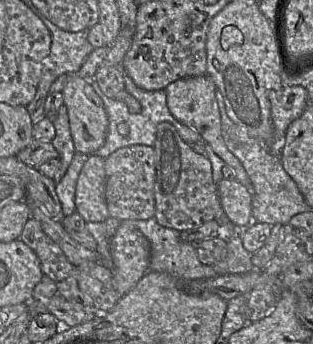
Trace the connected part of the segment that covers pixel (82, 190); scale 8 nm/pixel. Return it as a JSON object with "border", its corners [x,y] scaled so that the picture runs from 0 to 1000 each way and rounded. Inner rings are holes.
{"border":[[[284,451],[256,497],[240,599],[272,645],[329,645],[351,631],[339,590],[332,459],[316,451]]]}

